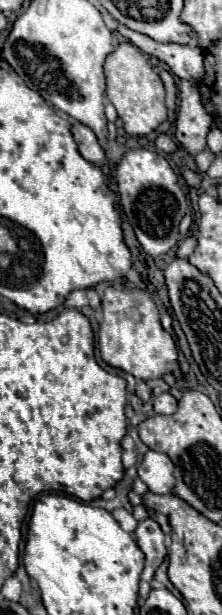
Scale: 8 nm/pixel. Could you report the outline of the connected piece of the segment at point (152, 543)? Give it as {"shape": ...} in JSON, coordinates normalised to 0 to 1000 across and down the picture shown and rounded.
{"shape":[[[667,841],[622,850],[604,873],[613,873],[622,889],[658,902],[658,919],[649,919],[640,941],[631,941],[631,971],[658,974],[685,958],[676,945],[694,941],[703,925],[730,919],[730,912],[748,906],[748,870],[730,867],[721,854],[685,841]]]}

